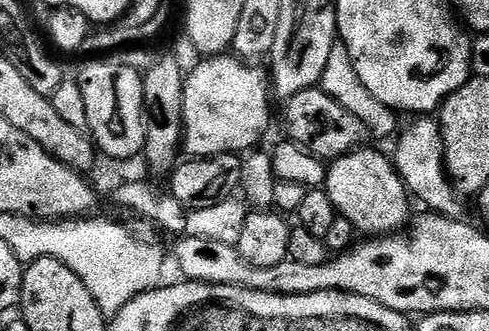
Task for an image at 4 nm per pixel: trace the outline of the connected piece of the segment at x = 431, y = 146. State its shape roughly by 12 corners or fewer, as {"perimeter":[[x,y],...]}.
{"perimeter":[[422,115],[397,134],[394,168],[415,198],[461,218],[442,126]]}

